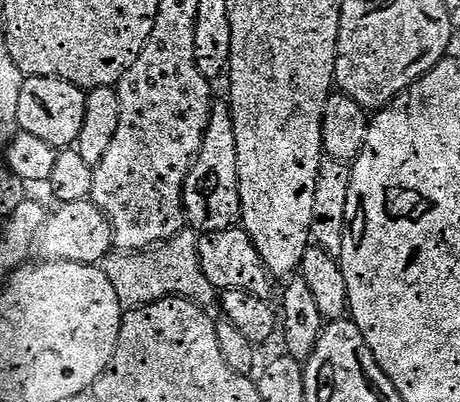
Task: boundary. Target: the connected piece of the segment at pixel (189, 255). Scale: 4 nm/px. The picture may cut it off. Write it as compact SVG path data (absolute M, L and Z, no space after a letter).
M181 231L178 236L159 247L120 255L113 265L105 264L103 271L110 283L114 283L114 291L118 291L118 299L124 307L153 305L155 301L173 295L189 298L201 307L208 307L218 297L218 290L209 283L200 266L198 237L192 231Z

